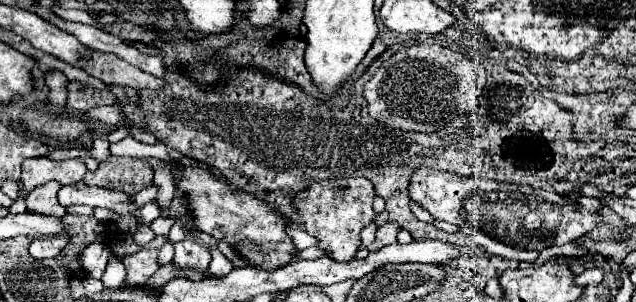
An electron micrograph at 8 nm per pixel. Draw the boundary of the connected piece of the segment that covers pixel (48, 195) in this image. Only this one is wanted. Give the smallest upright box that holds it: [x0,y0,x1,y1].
[26,182,66,216]

